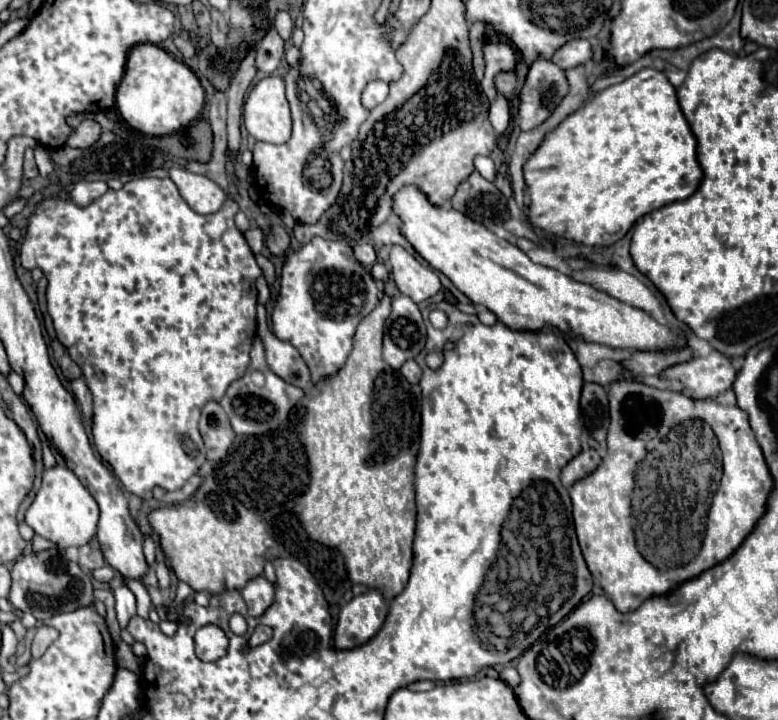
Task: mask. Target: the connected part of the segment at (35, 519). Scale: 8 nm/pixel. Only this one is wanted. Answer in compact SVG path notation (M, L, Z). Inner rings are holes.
M61 464L43 470L41 488L25 514L25 522L43 538L55 542L59 548L67 546L83 546L91 540L97 528L99 508L89 490L79 482L79 478Z

